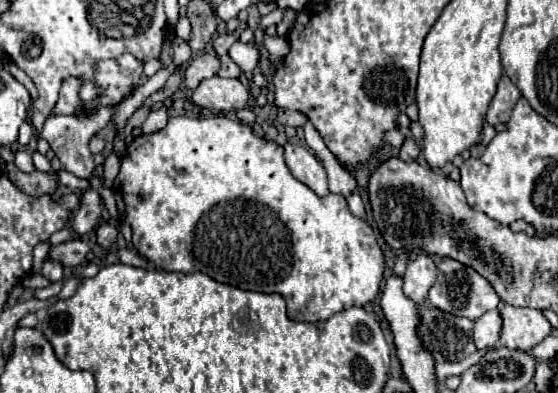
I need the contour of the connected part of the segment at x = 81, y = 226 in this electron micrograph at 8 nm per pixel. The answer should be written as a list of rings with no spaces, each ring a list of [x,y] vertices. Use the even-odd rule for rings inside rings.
[[[87,190],[81,196],[81,206],[73,212],[73,230],[85,236],[95,230],[101,216],[101,198],[95,190]]]

